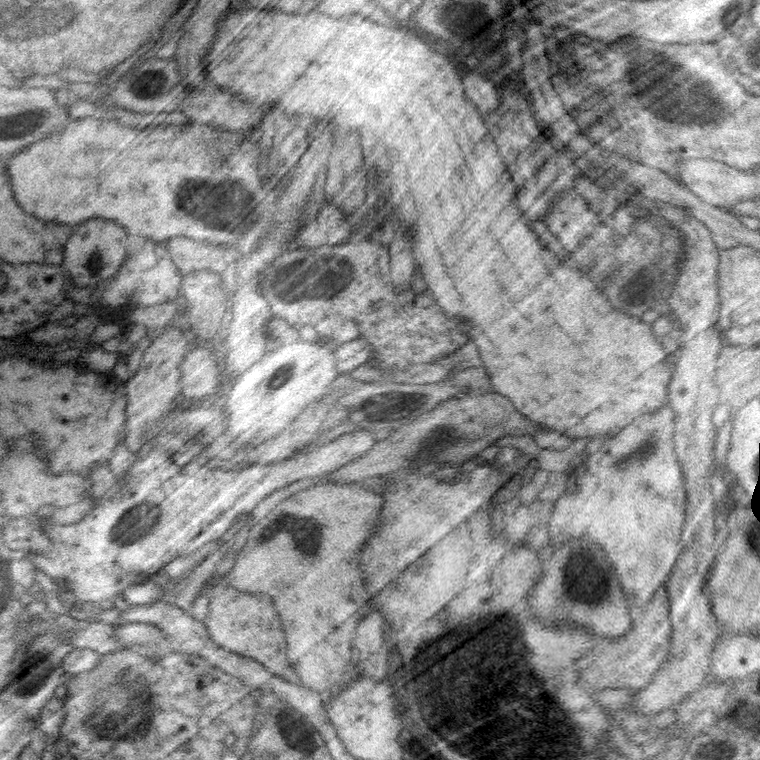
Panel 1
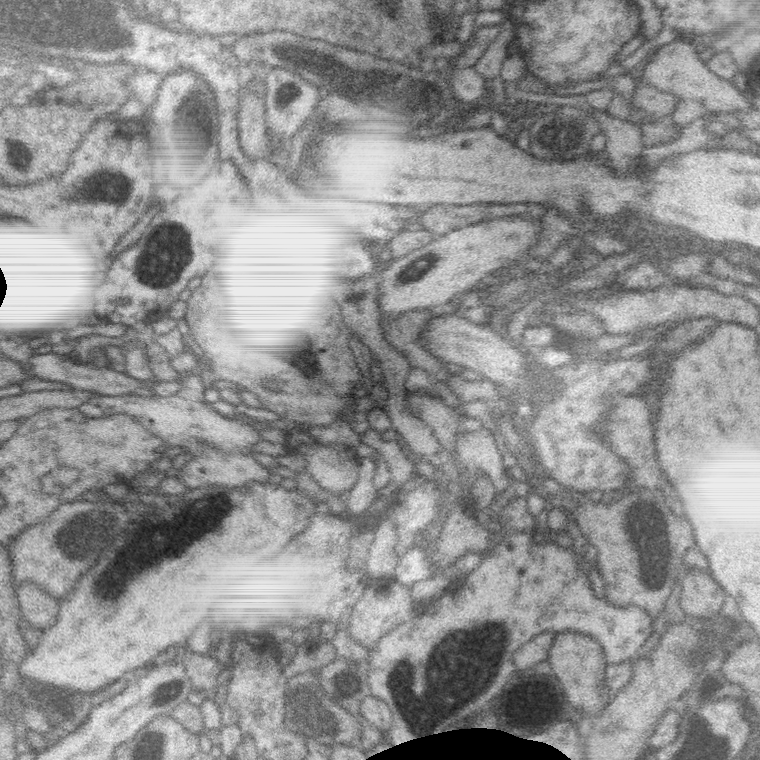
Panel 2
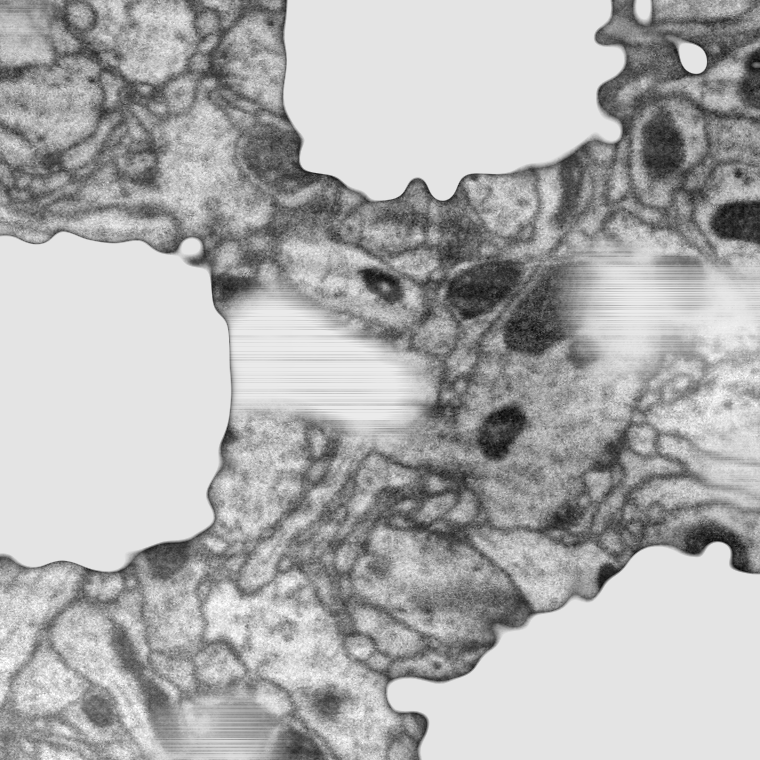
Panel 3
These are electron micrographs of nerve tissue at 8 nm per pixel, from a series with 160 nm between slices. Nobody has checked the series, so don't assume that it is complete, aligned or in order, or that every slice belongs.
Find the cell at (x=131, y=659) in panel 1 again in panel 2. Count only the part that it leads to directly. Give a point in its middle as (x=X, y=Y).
(x=255, y=687)

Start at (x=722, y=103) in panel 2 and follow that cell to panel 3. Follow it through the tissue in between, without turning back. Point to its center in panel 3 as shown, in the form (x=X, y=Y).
(x=180, y=93)

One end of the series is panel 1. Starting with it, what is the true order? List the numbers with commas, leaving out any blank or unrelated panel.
1, 2, 3

